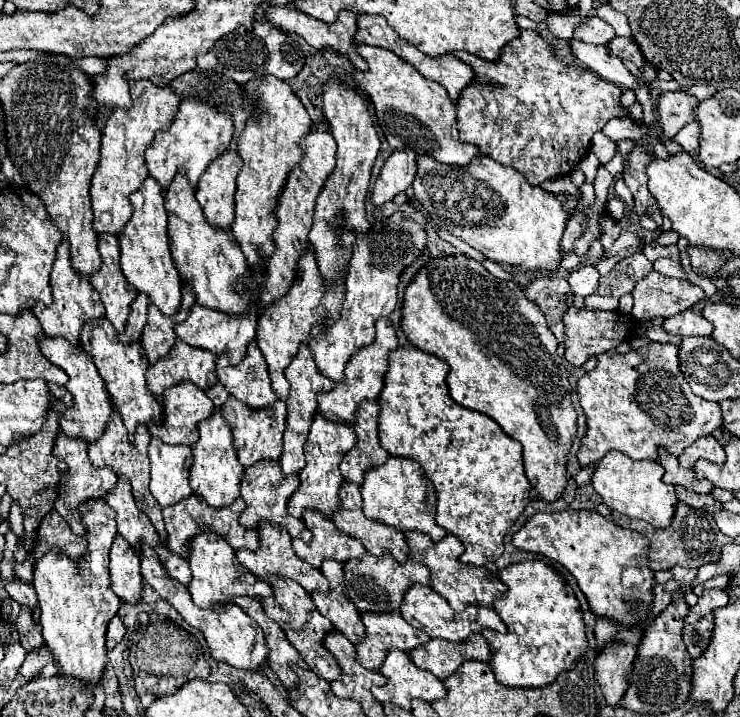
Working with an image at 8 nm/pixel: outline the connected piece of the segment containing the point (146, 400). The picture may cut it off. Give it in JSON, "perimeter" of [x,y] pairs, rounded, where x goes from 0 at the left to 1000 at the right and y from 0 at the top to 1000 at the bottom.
{"perimeter":[[[135,444],[135,446],[119,446],[119,452],[114,452],[114,457],[108,463],[108,483],[127,499],[127,508],[130,508],[130,513],[143,536],[143,544],[165,577],[165,586],[168,586],[173,605],[176,605],[176,614],[178,614],[186,591],[197,591],[200,586],[205,586],[205,589],[216,586],[216,580],[219,580],[216,561],[197,541],[195,522],[200,513],[200,499],[195,497],[195,485],[192,485],[189,474],[176,477],[176,480],[165,480],[159,474],[159,463],[151,457],[151,452],[146,446]]]}

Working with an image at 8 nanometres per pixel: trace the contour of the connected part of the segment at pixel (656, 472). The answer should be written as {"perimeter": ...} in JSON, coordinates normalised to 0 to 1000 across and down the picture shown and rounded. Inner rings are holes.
{"perimeter":[[[827,628],[805,650],[805,658],[800,664],[800,678],[814,692],[814,700],[822,703],[827,711],[851,722],[873,725],[884,736],[903,736],[903,731],[908,731],[916,695],[911,681],[895,672],[895,661],[897,653],[889,644],[878,644],[878,642],[859,644],[843,636],[841,630]]]}

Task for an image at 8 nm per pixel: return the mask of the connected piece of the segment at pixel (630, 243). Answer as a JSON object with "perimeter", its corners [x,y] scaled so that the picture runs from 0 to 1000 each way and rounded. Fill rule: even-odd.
{"perimeter":[[[841,322],[836,332],[828,340],[826,347],[816,350],[812,361],[815,363],[824,360],[832,356],[832,353],[842,350],[843,347],[858,344],[869,339],[870,339],[869,333],[864,332],[857,325],[850,322]]]}

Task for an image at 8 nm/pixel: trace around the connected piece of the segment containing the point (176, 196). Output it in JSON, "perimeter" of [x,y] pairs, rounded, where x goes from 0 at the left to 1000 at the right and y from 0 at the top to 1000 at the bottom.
{"perimeter":[[[249,240],[232,248],[224,268],[224,298],[227,298],[227,329],[235,371],[241,374],[249,393],[254,393],[265,407],[265,421],[297,435],[322,438],[335,430],[335,413],[322,413],[314,393],[319,388],[335,385],[335,368],[324,343],[319,340],[311,321],[292,318],[281,312],[273,290],[262,273],[262,262],[254,257]]]}

